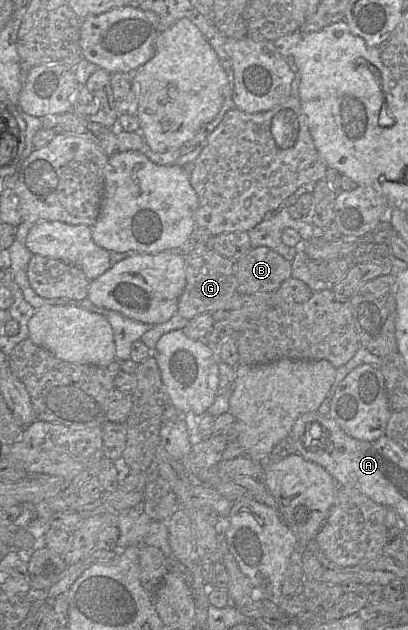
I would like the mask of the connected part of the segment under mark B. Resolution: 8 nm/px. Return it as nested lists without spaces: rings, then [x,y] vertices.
[[[268,247],[252,248],[235,262],[238,294],[270,293],[292,274],[291,262]]]

